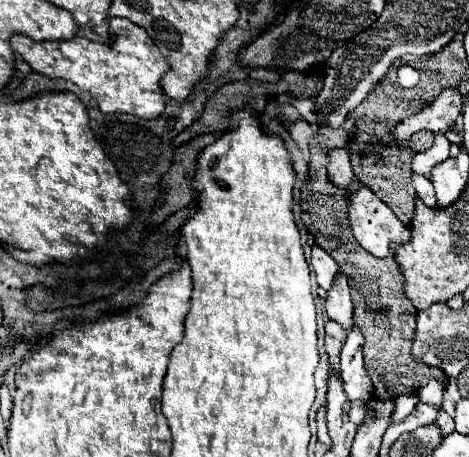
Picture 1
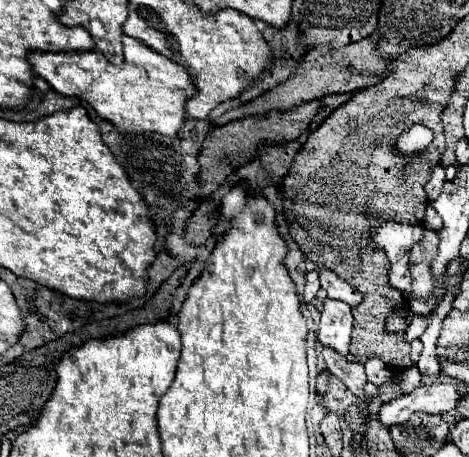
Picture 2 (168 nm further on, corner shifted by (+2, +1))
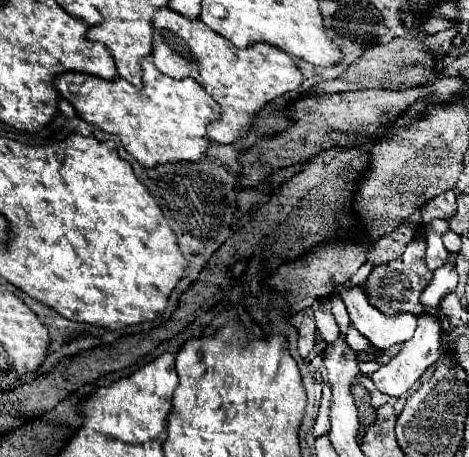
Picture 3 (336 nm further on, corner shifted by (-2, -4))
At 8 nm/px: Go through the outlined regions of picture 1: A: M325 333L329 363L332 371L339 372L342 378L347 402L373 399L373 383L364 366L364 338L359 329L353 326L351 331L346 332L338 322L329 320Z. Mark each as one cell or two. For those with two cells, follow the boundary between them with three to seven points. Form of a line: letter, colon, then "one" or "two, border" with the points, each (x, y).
A: two, border (347, 332), (340, 350), (339, 371)

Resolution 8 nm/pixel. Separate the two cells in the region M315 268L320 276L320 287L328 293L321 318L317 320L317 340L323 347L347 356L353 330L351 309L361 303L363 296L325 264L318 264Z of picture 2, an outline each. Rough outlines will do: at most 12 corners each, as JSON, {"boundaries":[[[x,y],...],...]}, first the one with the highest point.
{"boundaries":[[[318,264],[320,287],[327,299],[342,300],[351,307],[363,297],[328,266]],[[326,299],[317,340],[347,356],[352,307]]]}

